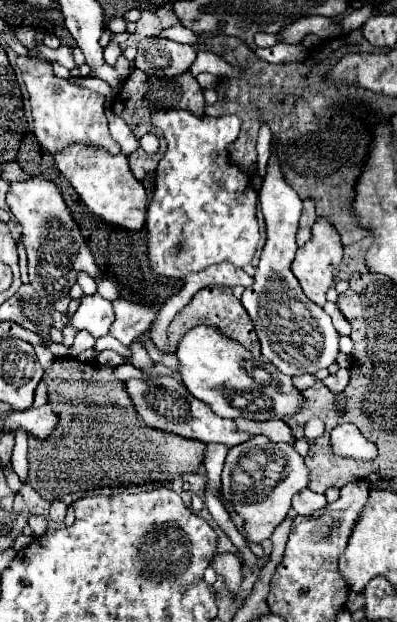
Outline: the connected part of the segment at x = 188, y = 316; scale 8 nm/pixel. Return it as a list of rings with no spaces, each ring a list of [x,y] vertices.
[[[209,286],[201,292],[197,292],[197,296],[193,296],[193,300],[175,316],[175,320],[171,322],[167,336],[169,336],[169,352],[177,352],[177,342],[181,340],[181,336],[185,332],[189,332],[189,328],[195,328],[197,324],[207,324],[207,326],[215,326],[219,332],[223,332],[227,338],[243,344],[255,358],[261,356],[259,350],[259,340],[253,328],[253,322],[249,318],[249,314],[245,312],[243,304],[233,296],[231,288],[223,288],[223,286]]]

